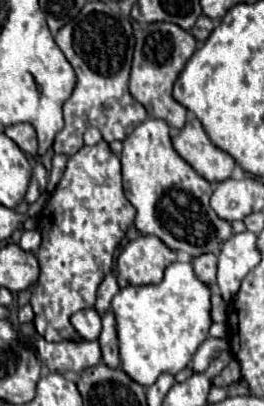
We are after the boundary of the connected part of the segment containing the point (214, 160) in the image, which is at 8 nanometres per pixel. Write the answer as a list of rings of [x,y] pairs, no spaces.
[[[197,117],[187,119],[185,127],[173,137],[173,147],[209,183],[229,179],[235,169],[235,159],[211,143]]]

